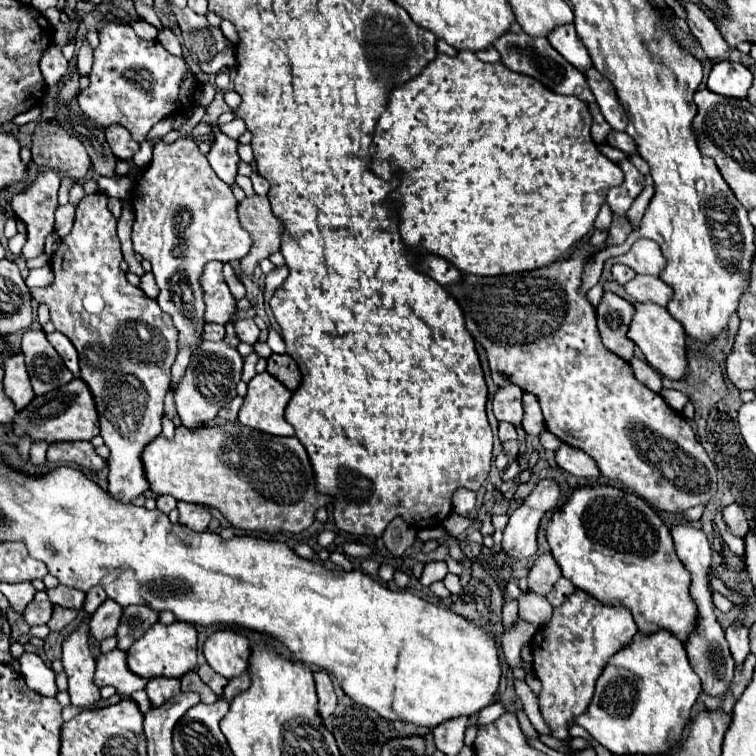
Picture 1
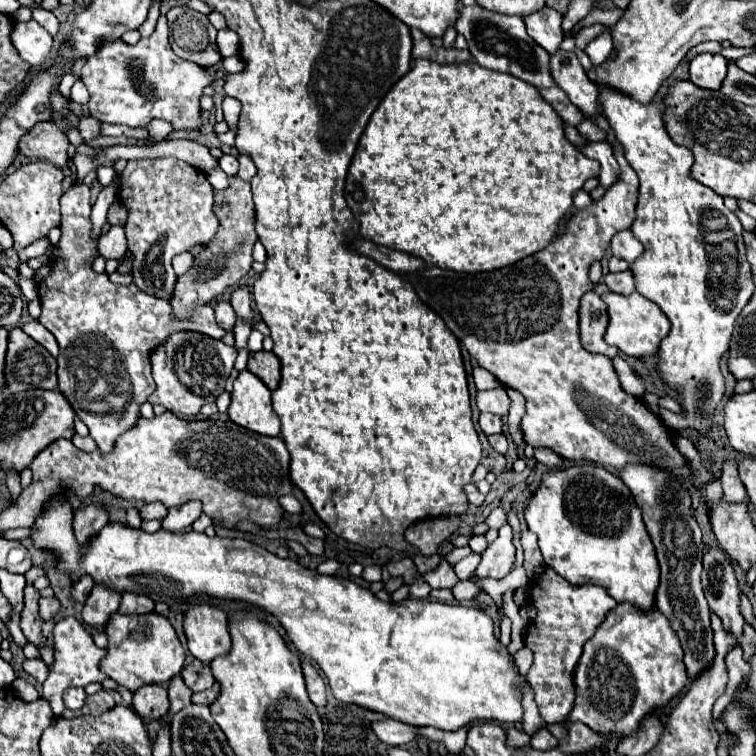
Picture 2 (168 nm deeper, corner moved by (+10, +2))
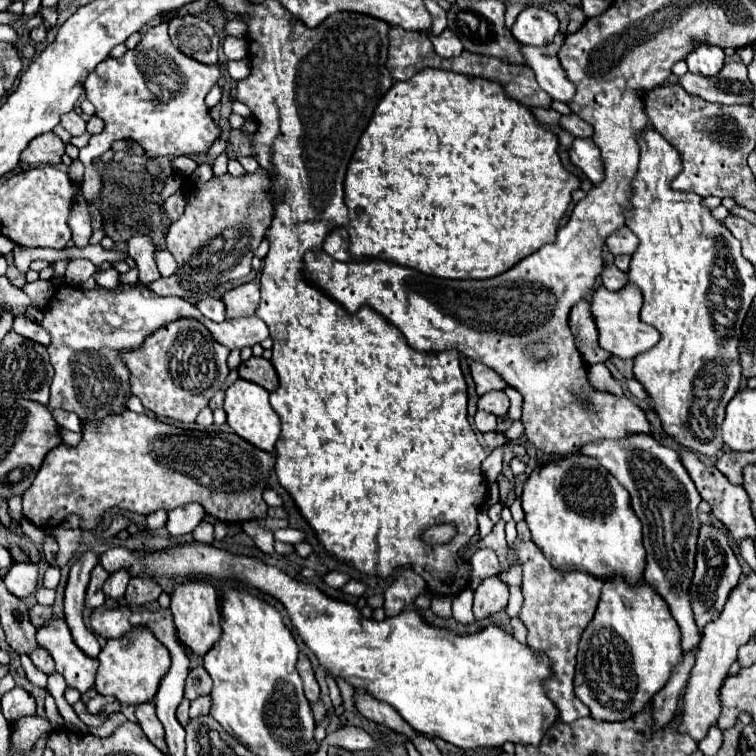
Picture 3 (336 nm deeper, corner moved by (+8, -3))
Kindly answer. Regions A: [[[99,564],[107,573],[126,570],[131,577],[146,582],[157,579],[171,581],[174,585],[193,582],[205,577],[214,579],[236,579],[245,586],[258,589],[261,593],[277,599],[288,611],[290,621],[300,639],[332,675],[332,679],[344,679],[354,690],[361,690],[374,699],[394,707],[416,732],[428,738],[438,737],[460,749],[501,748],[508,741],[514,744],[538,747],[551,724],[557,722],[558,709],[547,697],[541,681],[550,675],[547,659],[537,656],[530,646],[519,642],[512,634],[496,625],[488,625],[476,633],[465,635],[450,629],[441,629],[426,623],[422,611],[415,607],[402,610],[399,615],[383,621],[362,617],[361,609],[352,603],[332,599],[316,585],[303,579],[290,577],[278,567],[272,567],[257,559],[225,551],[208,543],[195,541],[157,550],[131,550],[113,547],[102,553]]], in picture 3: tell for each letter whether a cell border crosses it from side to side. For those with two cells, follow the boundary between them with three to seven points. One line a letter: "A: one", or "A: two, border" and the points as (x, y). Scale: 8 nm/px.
A: one

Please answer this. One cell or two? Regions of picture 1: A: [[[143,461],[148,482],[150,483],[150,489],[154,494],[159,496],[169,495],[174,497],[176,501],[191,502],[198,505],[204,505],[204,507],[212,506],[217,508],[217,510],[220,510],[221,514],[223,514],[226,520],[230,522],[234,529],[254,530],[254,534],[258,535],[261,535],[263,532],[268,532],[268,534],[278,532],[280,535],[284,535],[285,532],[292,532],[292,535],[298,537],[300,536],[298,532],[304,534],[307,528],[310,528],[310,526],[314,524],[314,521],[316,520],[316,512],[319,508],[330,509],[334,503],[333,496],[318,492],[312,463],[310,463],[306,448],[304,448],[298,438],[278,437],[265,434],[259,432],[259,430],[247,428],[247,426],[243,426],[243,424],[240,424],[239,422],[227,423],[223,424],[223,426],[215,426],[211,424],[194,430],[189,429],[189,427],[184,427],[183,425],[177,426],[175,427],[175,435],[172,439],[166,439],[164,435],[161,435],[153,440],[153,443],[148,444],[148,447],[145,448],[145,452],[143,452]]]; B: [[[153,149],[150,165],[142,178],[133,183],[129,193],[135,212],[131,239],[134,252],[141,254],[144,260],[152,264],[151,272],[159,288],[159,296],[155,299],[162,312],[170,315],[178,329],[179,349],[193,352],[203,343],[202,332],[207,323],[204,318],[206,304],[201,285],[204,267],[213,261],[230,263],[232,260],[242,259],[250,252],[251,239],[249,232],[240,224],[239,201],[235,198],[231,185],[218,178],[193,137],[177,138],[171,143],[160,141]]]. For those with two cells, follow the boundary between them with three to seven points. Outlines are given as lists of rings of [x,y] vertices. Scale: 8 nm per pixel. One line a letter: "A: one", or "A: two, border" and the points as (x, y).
A: one
B: one

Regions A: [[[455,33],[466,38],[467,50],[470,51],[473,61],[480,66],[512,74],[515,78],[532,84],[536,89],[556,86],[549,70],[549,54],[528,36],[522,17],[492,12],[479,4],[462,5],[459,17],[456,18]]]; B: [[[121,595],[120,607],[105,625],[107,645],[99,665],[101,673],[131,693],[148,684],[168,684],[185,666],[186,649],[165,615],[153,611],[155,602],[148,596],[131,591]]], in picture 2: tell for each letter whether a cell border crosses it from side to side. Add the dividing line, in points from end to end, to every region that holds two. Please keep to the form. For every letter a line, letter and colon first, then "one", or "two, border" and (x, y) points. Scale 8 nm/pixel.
A: one
B: two, border (117, 610), (119, 613), (125, 614), (141, 614), (152, 611)

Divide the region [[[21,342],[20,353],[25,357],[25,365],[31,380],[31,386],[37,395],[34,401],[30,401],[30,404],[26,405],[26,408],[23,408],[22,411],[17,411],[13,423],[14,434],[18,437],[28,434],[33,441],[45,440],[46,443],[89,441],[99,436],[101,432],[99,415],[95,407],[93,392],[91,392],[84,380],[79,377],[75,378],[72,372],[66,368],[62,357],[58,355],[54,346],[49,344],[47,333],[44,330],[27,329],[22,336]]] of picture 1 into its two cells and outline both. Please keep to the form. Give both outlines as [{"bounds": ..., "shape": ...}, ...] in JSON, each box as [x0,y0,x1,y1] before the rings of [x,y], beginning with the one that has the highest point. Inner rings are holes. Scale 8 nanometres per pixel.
[{"bounds":[20,329,75,394],"shape":[[[27,329],[21,342],[20,353],[25,357],[26,369],[35,394],[47,394],[75,378],[54,346],[49,344],[44,330]]]},{"bounds":[13,377,101,443],"shape":[[[78,377],[47,394],[36,395],[26,408],[17,411],[13,432],[18,437],[28,434],[33,441],[45,440],[46,443],[92,440],[101,432],[93,392],[88,384]]]}]

